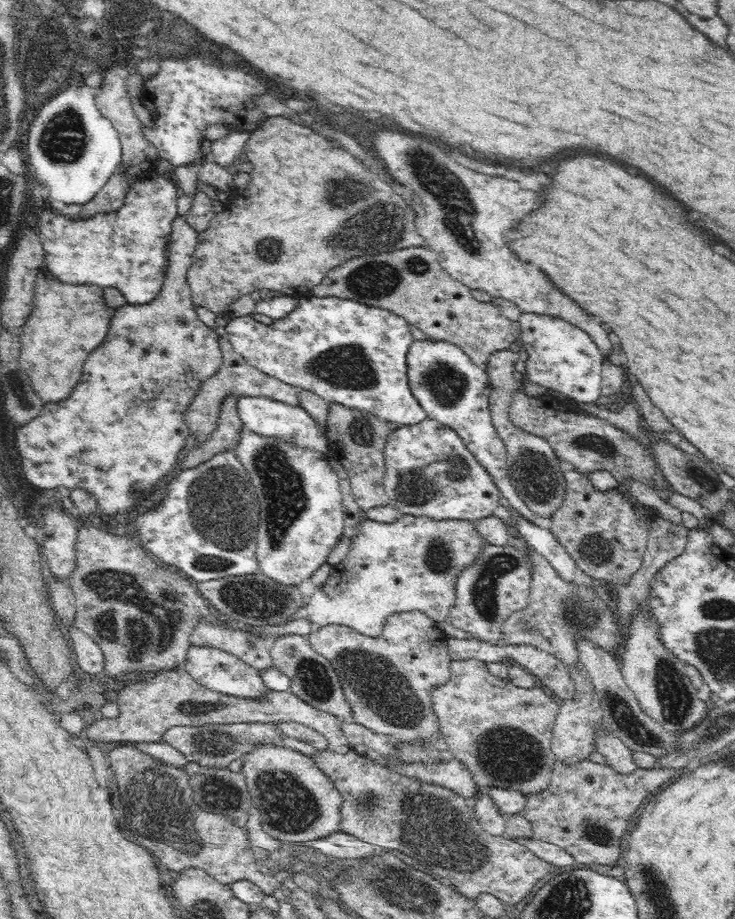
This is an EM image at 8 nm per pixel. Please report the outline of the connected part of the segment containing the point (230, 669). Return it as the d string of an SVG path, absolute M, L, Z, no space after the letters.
M191 646L186 652L186 662L182 665L182 668L199 685L216 693L224 693L232 697L250 697L251 700L254 700L256 697L265 696L266 690L268 690L260 677L259 671L242 661L242 658L238 658L238 655L220 648Z

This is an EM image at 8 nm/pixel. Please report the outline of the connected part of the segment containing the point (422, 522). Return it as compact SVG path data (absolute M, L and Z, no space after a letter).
M406 514L392 523L367 519L358 525L356 536L351 537L350 552L339 565L346 584L334 588L322 585L319 591L306 598L303 616L318 628L326 625L348 626L371 638L379 638L387 619L402 611L422 612L437 624L450 621L458 575L477 560L484 544L486 542L480 538L474 523L465 520L437 520Z

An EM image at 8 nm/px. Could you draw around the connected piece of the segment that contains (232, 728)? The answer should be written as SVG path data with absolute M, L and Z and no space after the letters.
M262 722L204 724L198 728L184 726L170 728L164 734L164 741L180 750L186 760L197 763L199 766L228 768L234 760L245 758L255 750L256 746L262 746L263 743L272 744L272 747L285 747L284 736L280 727Z

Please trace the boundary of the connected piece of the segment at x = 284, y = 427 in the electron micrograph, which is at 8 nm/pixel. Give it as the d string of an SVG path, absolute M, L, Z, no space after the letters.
M256 396L236 399L240 412L240 419L245 424L245 428L251 430L254 434L261 435L262 438L282 438L288 443L294 443L297 446L305 447L306 450L321 451L322 454L328 454L328 438L326 428L312 417L304 408L298 406L289 406L285 402L278 402Z

